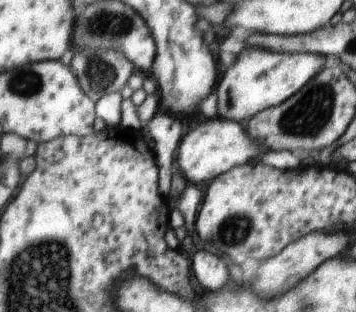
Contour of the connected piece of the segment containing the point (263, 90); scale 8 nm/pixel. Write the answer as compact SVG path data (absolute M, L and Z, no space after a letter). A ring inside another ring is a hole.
M245 46L219 80L219 88L215 90L217 114L221 118L225 116L227 120L239 120L239 112L241 120L253 118L257 112L281 104L285 98L289 99L295 90L299 91L301 86L305 87L326 66L327 59L315 53L277 54L259 46Z

